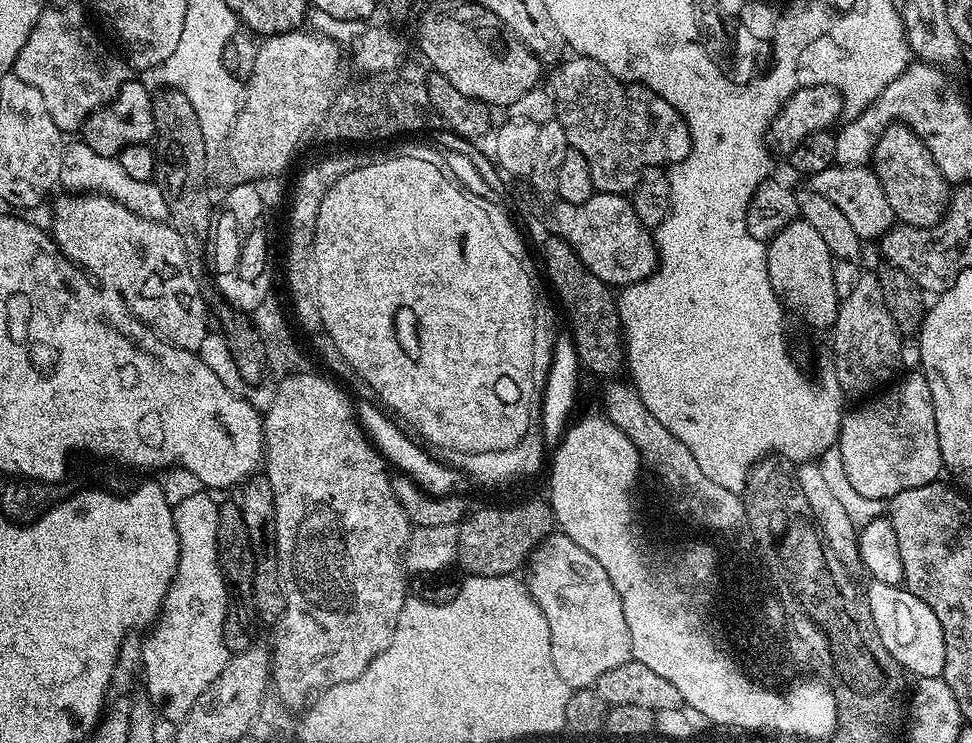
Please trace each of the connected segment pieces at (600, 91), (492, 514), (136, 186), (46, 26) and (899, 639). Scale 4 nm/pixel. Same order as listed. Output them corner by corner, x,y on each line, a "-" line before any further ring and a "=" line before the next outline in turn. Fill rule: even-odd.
573,55
555,65
551,72
550,91
556,97
560,125
566,130
570,147
590,162
595,191
631,194
646,169
669,163
670,109
666,98
654,94
641,83
625,84
614,78
606,66
585,56
=
547,499
528,500
525,504
516,504
513,508
480,508
471,513
459,525
458,564
465,568
468,576
511,576
519,573
527,565
532,551
554,531
552,505
=
76,138
73,142
65,143
64,153
62,154
62,174
60,184
72,194
99,194
108,196
118,203
124,204
126,210
138,214
147,220
168,220
168,207
164,201
164,196
160,193
160,185
147,180
138,182
129,180
124,175
124,168
119,159
114,156
103,156
90,150
90,146
84,144
83,139
=
70,2
61,8
45,7
40,13
34,30
30,30
30,38
26,38
26,46
18,50
14,75
41,92
50,118
54,118
61,132
71,134
83,129
92,112
109,104
124,83
133,79
134,72
125,57
123,60
115,56
100,41
83,6
=
871,579
868,582
868,590
865,589
864,596
871,616
874,618
875,629
878,630
882,644
886,646
894,659
900,666
905,667
907,673
915,677
938,677
943,675
945,668
945,635
942,634
941,622
934,610
930,609
920,598
907,588

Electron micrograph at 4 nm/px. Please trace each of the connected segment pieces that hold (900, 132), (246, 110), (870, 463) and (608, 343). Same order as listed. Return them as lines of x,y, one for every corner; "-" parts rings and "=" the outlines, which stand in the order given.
893,122
874,146
870,167
878,182
882,182
882,188
886,190
886,196
899,223
915,228
929,228
931,224
940,223
950,199
950,184
914,129
907,124
=
304,31
267,37
252,60
252,77
248,84
246,80
240,110
226,137
233,181
260,182
263,176
286,171
299,144
313,137
337,97
341,45
319,33
=
912,370
902,376
884,390
889,392
881,391
872,398
877,400
869,399
864,402
869,404
853,412
845,411
840,421
838,447
846,478
850,478
850,486
866,498
891,501
892,497
902,494
902,490
933,483
944,468
930,386
923,371
=
549,235
547,237
548,241
544,244
544,268
546,271
548,271
548,278
546,274
546,280
550,283
552,283
551,291
555,293
557,292
558,295
560,295
560,302
558,300
559,307
562,309
564,307
564,312
566,315
568,315
568,324
567,327
570,329
570,333
572,336
573,344
576,347
577,350
577,358
580,360
581,365
585,369
592,371
594,375
596,376
608,376
604,378
612,378
617,375
616,372
619,370
620,367
624,368
626,364
626,340
625,337
622,335
622,323
620,321
620,305
618,303
617,297
614,295
613,289
609,287
609,285
604,284
602,282
602,278
598,278
598,274
594,274
592,271
588,269
586,266
586,262
582,262
582,258
578,258
578,254
574,251
572,247
568,243
566,243
565,240
562,238
558,238
557,236

